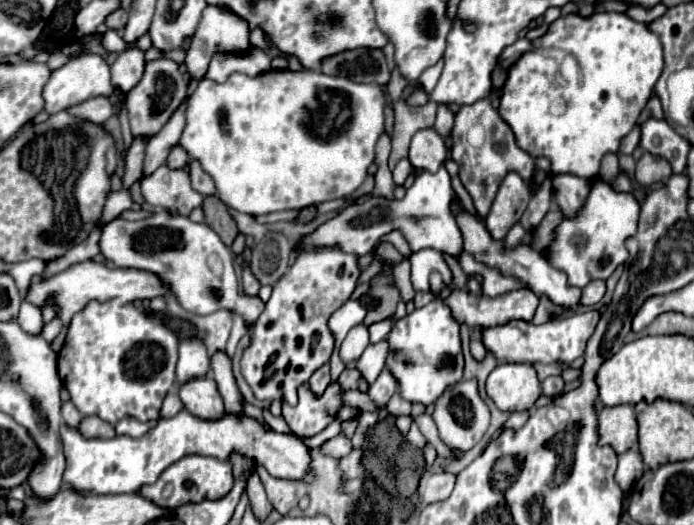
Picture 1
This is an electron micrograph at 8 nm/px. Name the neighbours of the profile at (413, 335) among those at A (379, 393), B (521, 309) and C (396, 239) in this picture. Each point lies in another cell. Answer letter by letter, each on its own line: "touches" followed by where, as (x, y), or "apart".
A: touches (394, 377)
B: touches (450, 312)
C: apart

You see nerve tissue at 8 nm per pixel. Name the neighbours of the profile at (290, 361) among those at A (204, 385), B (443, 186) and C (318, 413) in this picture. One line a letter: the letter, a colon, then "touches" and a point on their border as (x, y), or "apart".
A: apart
B: touches (329, 247)
C: touches (296, 394)

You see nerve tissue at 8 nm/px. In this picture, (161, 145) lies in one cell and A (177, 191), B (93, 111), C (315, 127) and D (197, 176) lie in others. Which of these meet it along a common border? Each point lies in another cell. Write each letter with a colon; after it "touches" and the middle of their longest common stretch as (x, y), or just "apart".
A: touches (155, 169)
B: apart
C: touches (185, 121)
D: apart

